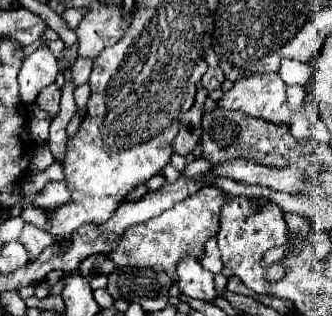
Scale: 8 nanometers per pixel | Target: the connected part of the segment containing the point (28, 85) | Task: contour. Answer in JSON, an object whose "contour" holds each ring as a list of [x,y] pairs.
{"contour":[[[77,43],[71,47],[65,47],[59,57],[51,53],[47,47],[39,47],[35,53],[31,53],[21,67],[19,73],[19,93],[25,105],[31,105],[39,93],[41,87],[51,85],[59,73],[65,73],[77,59]]]}

